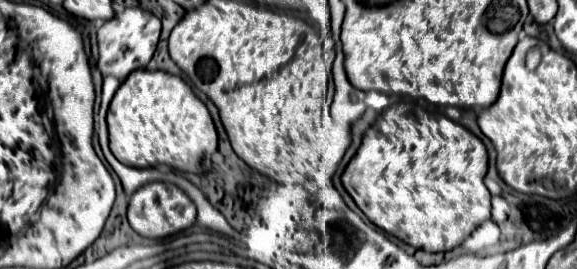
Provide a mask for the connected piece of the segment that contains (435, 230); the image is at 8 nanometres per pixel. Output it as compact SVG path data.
M397 102L383 110L365 132L361 148L347 164L341 180L359 210L381 230L401 242L425 250L447 252L457 248L481 222L491 218L491 192L483 184L489 154L485 144L461 124L439 112L427 112L413 102Z

